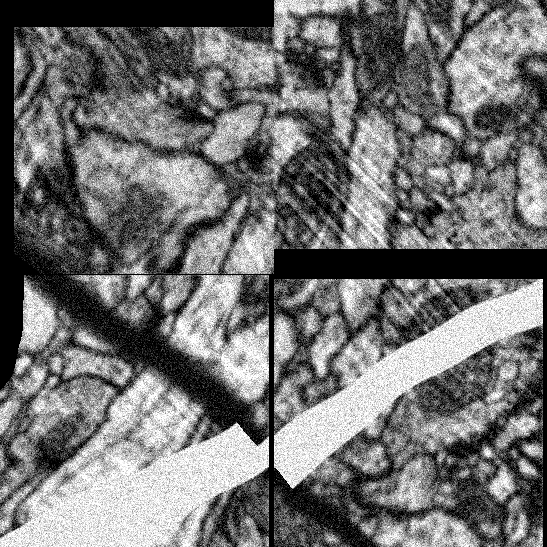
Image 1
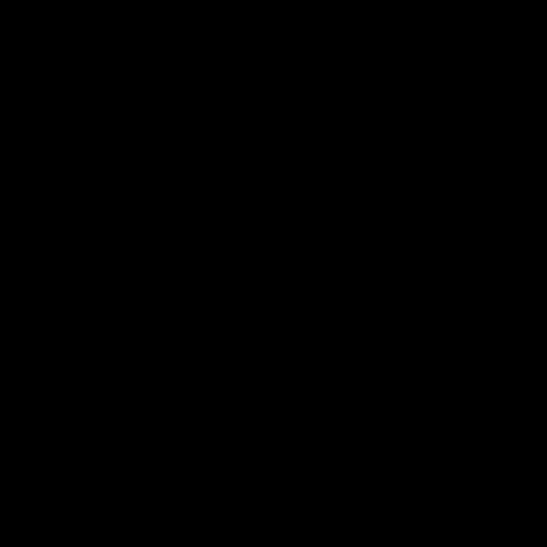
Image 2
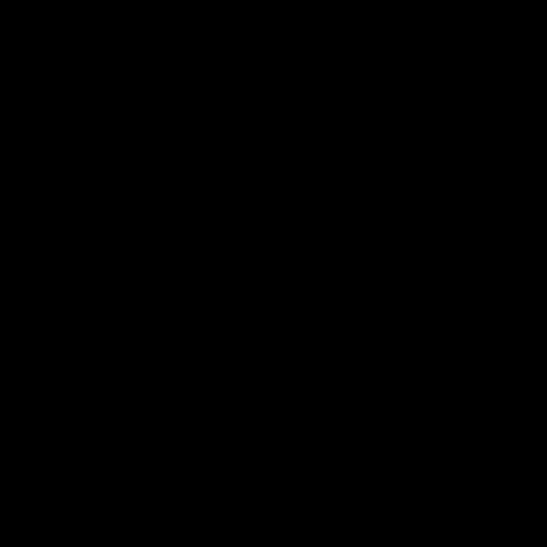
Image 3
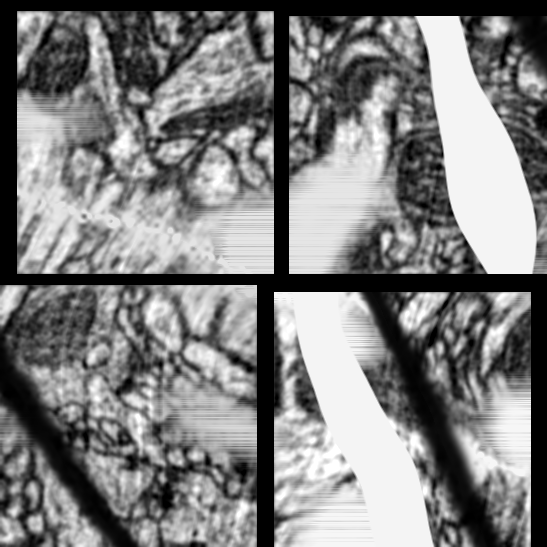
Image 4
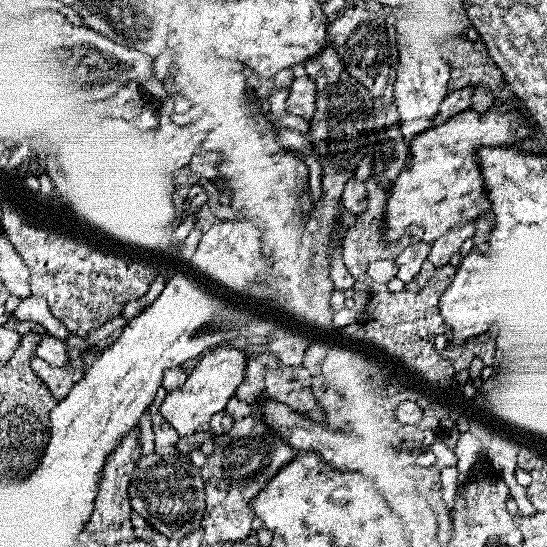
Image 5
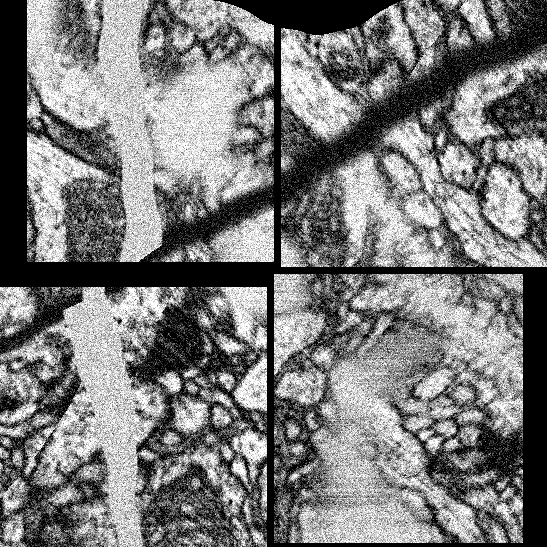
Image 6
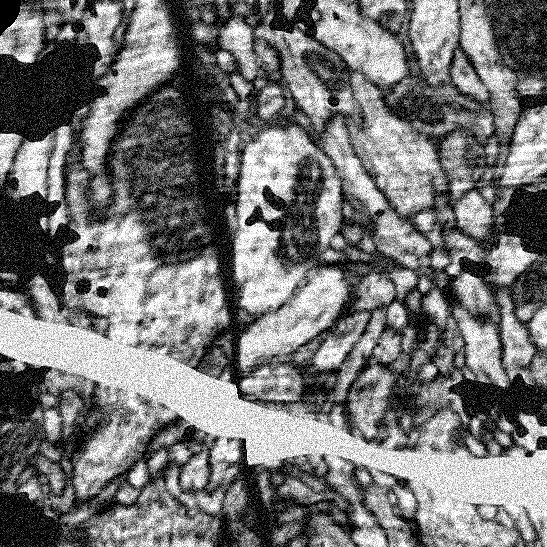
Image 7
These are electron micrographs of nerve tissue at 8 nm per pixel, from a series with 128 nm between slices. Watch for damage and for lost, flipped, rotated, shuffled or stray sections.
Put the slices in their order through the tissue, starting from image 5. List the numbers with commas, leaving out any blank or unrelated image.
5, 1, 4, 6, 7

